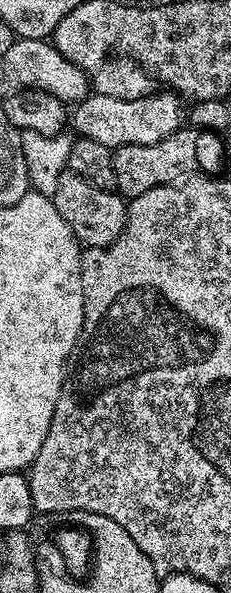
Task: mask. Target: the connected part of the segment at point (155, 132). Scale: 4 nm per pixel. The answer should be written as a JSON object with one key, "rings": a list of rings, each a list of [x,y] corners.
{"rings":[[[164,89],[142,99],[116,99],[90,93],[72,108],[71,127],[80,138],[99,141],[99,145],[114,149],[127,145],[155,145],[171,137],[171,133],[182,130],[180,102],[182,100],[174,92]]]}

